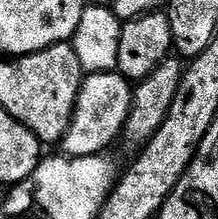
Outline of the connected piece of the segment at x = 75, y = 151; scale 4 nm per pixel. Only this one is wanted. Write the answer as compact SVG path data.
M119 72L88 74L80 83L80 95L76 101L76 110L72 113L72 123L62 139L63 153L70 158L103 155L104 149L115 138L117 141L121 137L122 127L130 112L132 92L129 79Z

